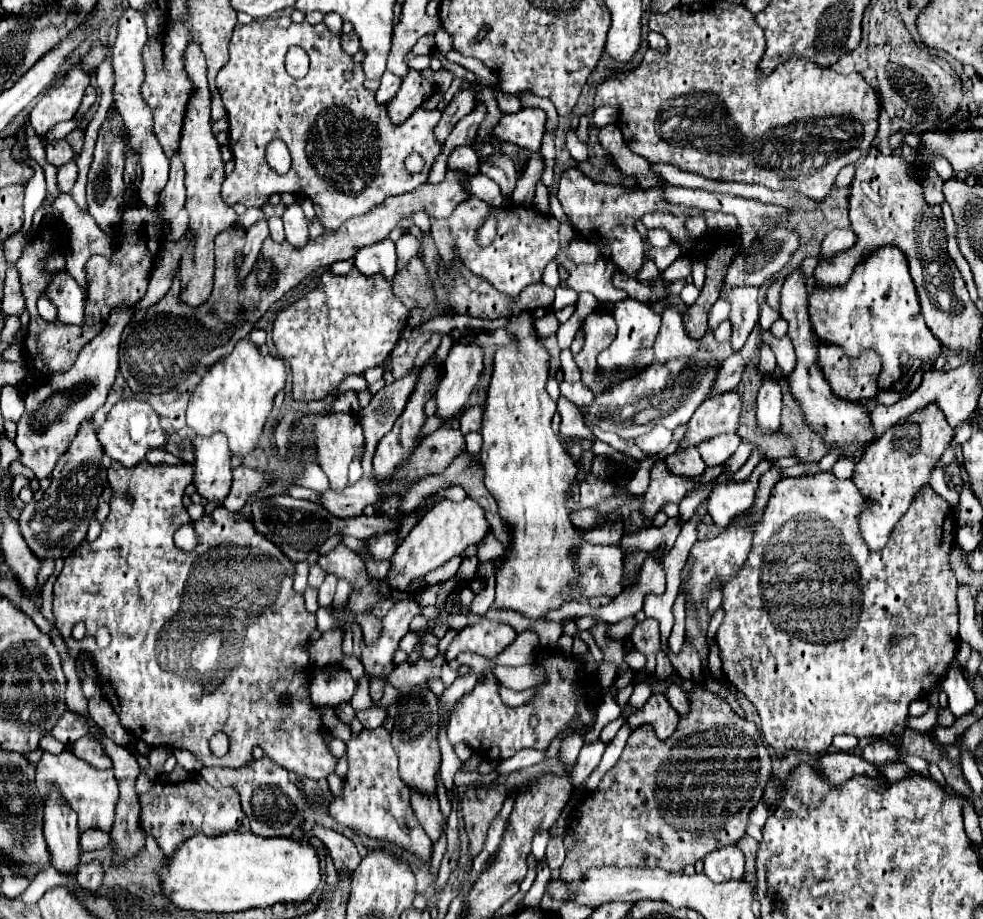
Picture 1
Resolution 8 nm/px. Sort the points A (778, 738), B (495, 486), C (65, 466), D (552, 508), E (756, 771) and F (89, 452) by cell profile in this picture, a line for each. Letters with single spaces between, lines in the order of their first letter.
A
B D
C F
E

